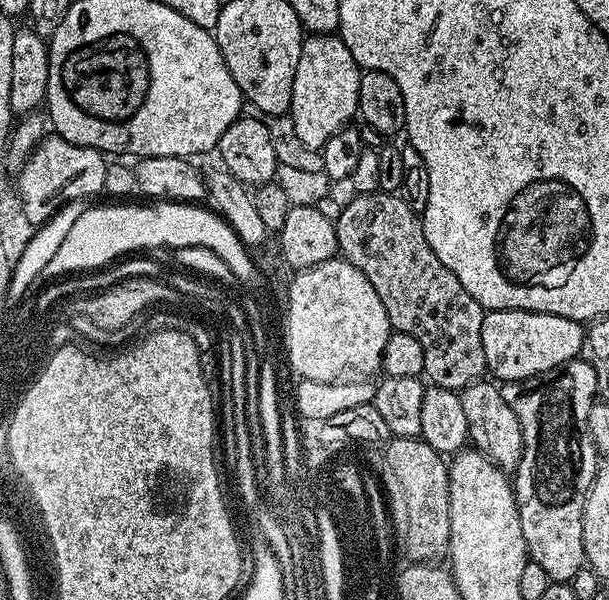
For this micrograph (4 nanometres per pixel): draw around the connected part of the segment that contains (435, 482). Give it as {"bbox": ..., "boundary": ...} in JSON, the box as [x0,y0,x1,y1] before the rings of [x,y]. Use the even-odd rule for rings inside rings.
{"bbox":[380,436,450,560],"boundary":[[[421,436],[416,438],[391,437],[385,443],[380,469],[380,486],[384,491],[385,505],[388,507],[393,533],[398,533],[402,546],[414,560],[438,560],[450,548],[450,489],[448,476],[450,468],[447,459],[432,448]]]}

